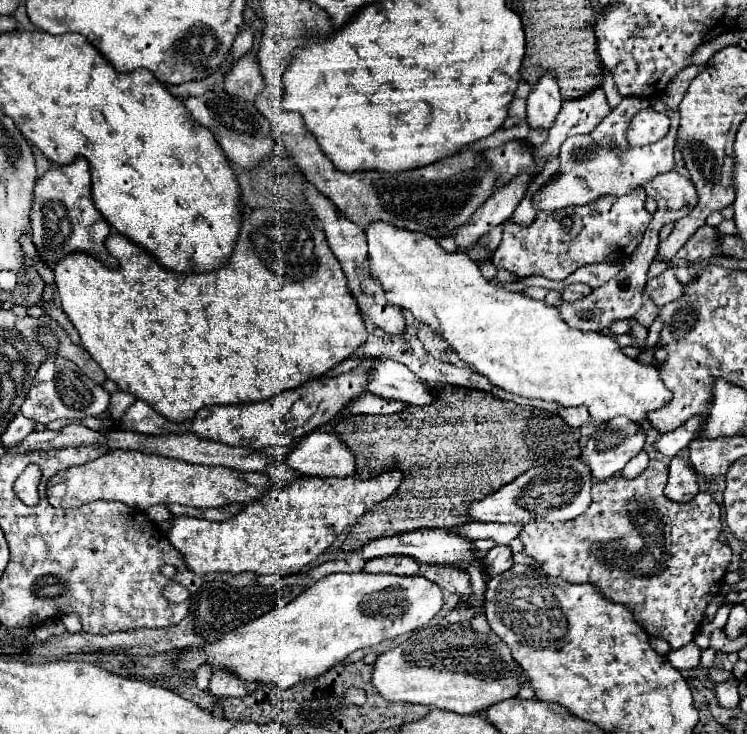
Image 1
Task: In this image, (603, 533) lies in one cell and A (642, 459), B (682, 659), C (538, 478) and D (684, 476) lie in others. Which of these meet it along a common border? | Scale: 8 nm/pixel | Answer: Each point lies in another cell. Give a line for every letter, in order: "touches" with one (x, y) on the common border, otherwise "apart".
A: touches (639, 475)
B: touches (682, 646)
C: touches (565, 520)
D: touches (669, 498)

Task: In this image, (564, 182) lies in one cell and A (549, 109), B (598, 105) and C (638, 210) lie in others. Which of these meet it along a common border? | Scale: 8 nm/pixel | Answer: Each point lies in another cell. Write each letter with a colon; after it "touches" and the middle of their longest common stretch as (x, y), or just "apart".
A: apart
B: touches (570, 136)
C: touches (606, 195)

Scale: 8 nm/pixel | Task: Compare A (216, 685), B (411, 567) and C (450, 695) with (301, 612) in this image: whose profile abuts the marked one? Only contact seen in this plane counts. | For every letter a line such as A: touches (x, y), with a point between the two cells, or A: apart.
A: touches (232, 673)
B: touches (389, 573)
C: touches (418, 629)

